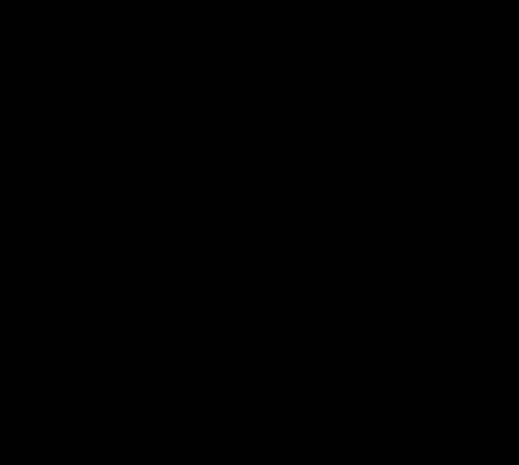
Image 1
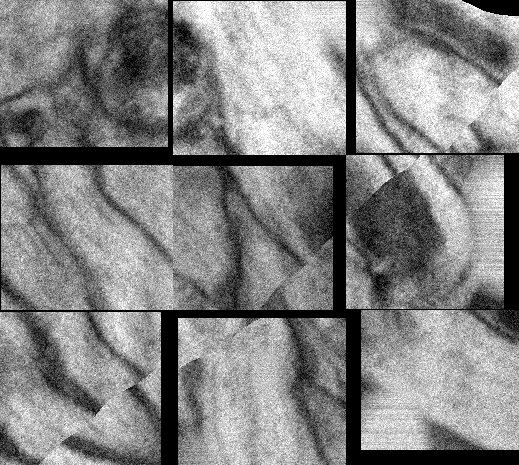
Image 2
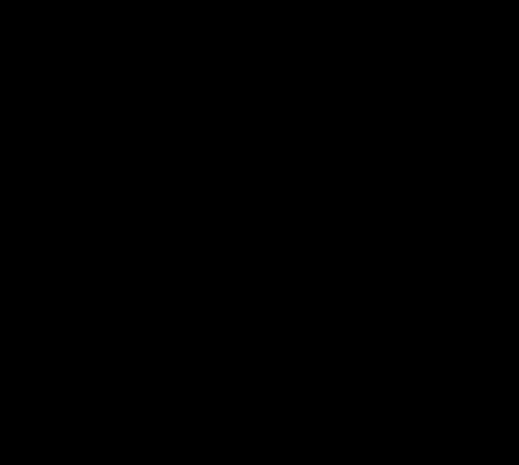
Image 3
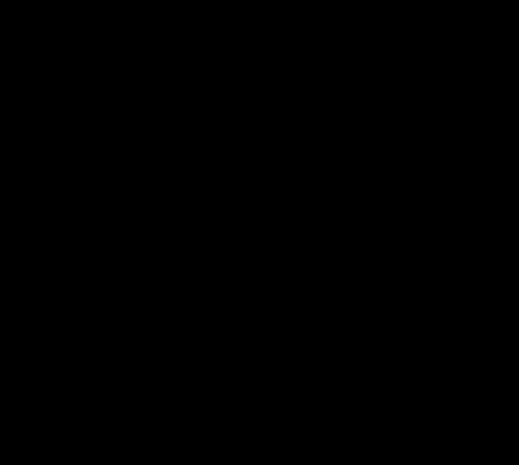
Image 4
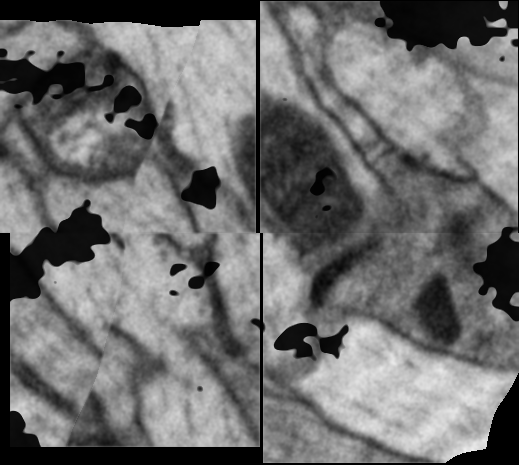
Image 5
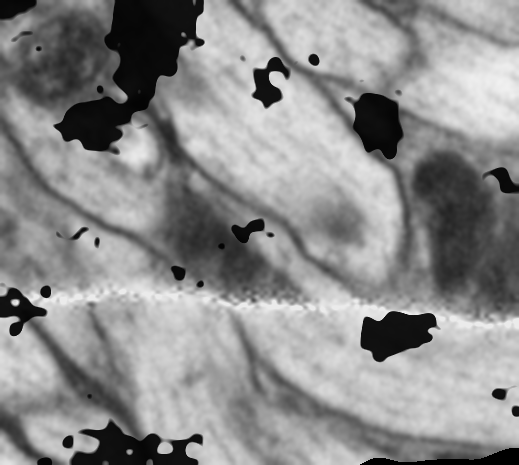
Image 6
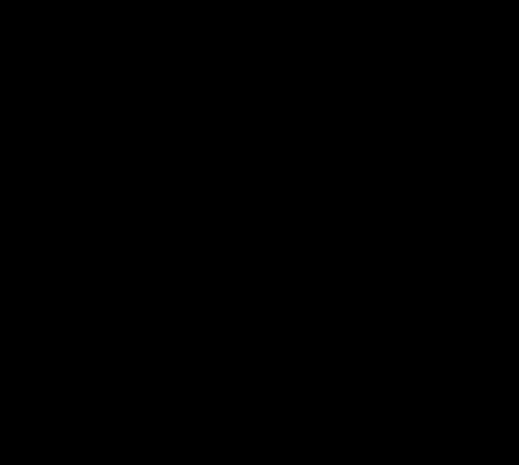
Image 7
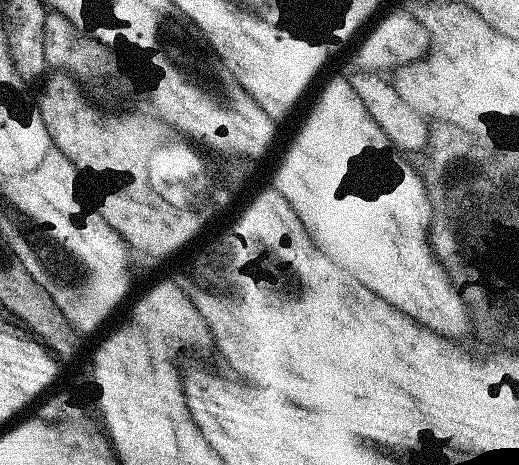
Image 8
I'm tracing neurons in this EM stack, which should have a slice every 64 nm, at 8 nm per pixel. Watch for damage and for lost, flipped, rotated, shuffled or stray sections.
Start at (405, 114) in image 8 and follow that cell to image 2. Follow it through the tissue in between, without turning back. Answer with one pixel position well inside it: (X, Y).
(361, 40)

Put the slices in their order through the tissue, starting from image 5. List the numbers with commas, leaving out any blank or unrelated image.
5, 2, 6, 8

